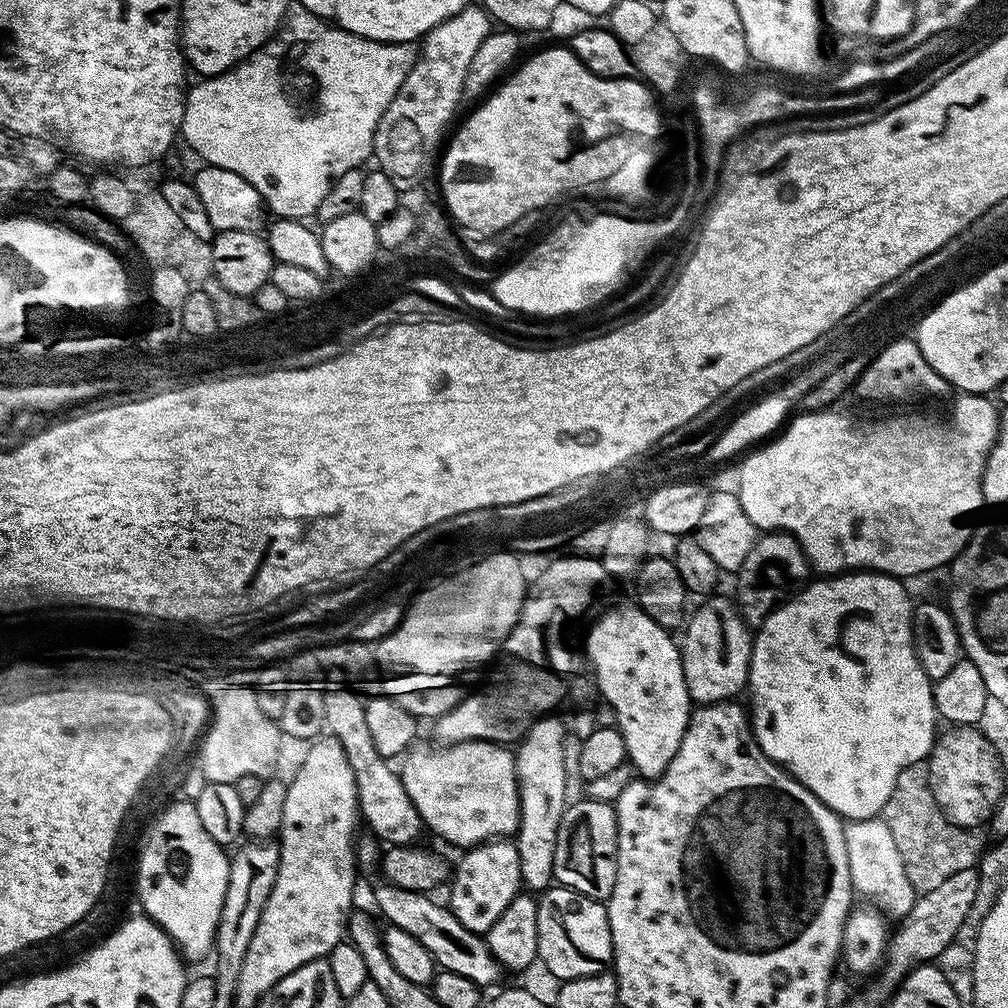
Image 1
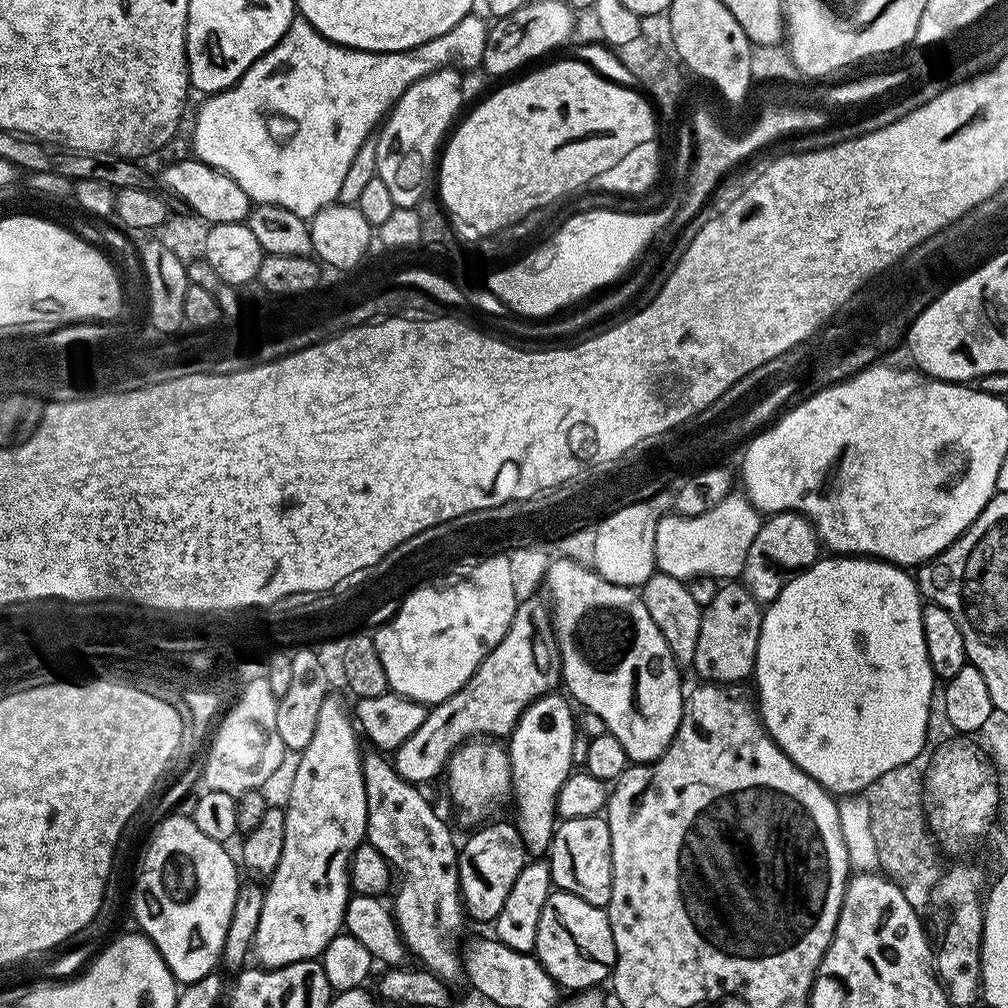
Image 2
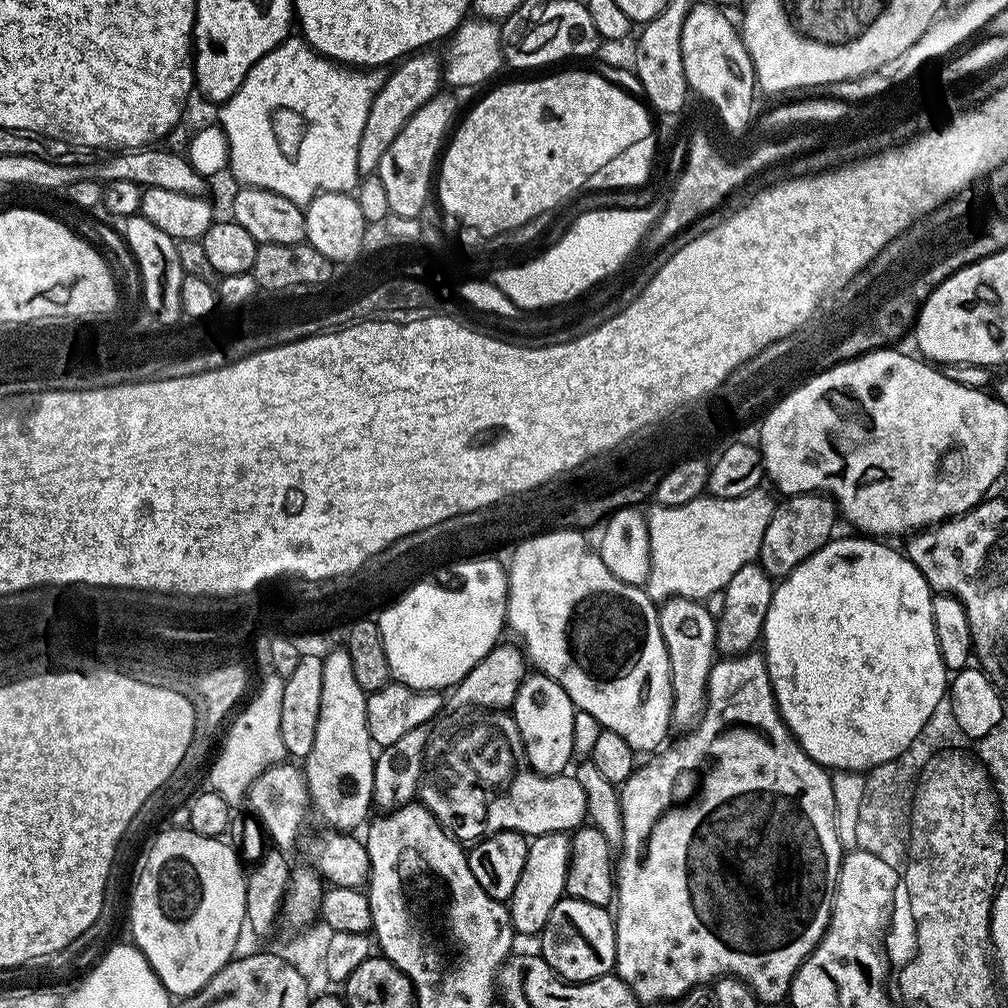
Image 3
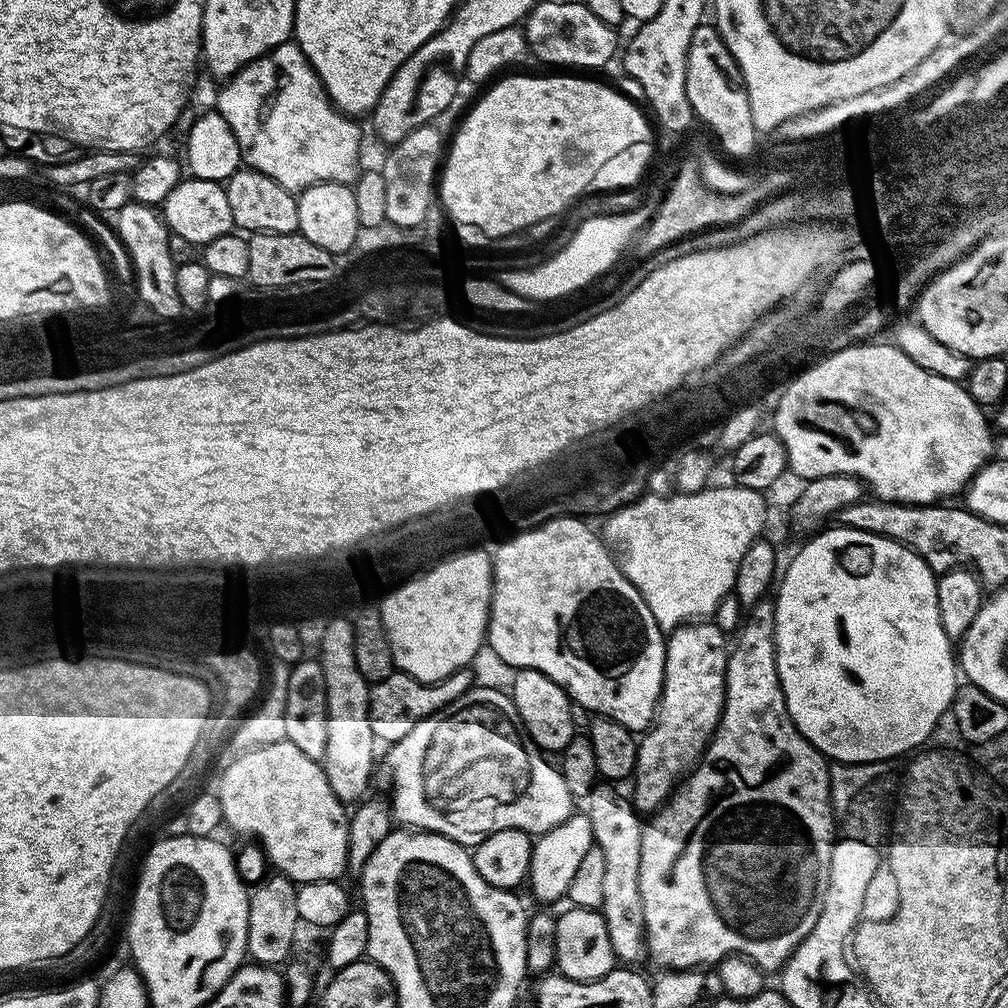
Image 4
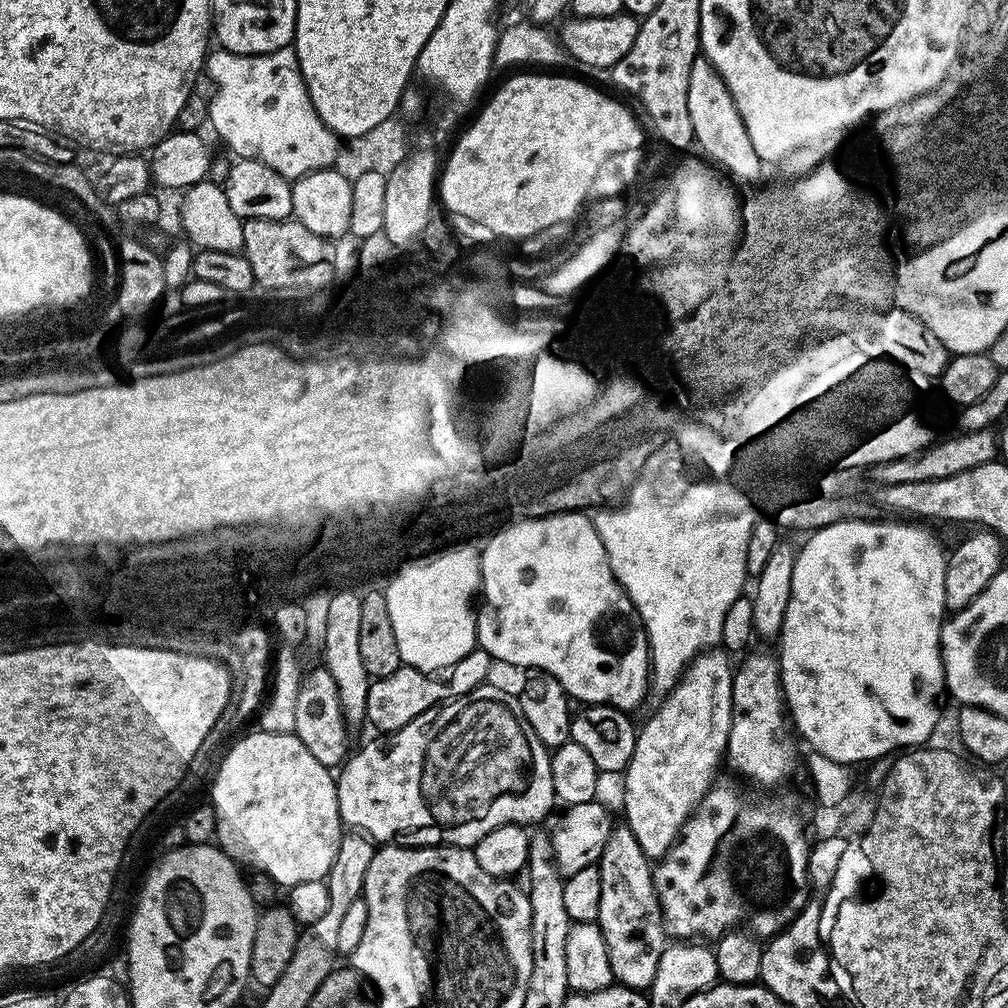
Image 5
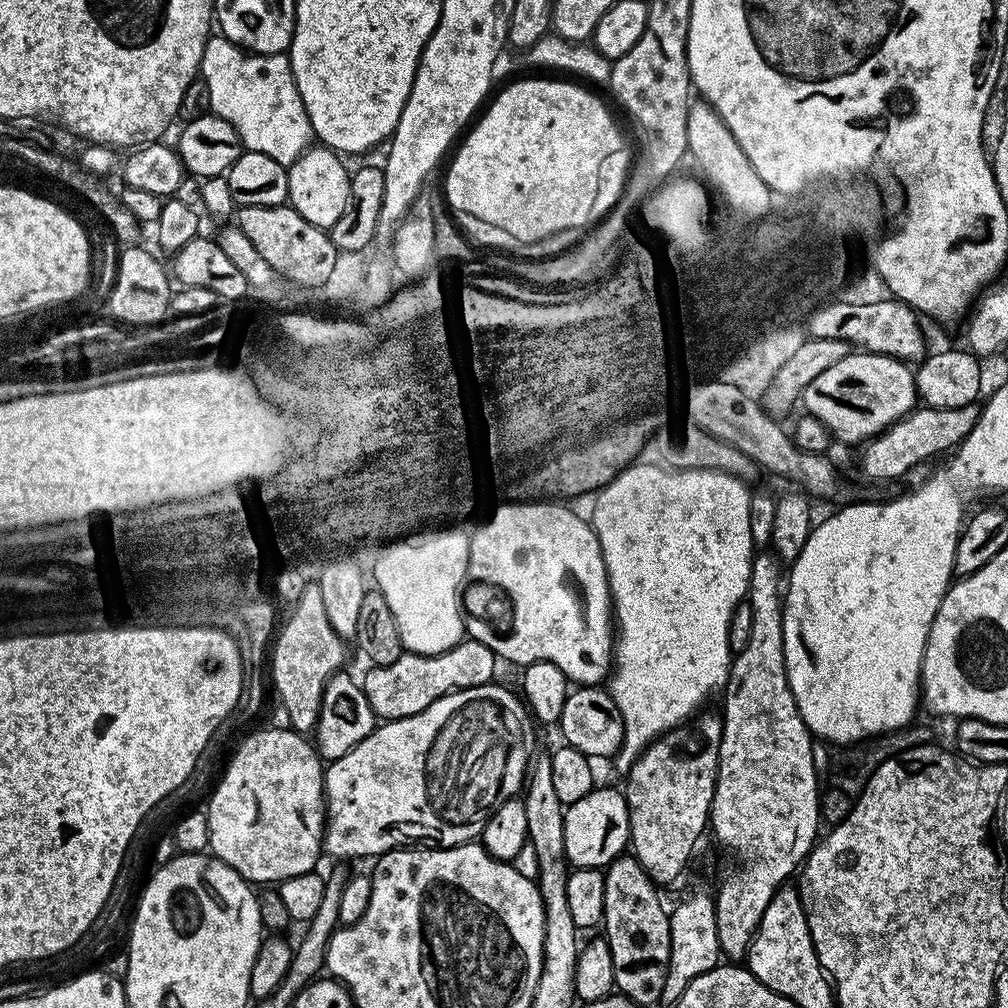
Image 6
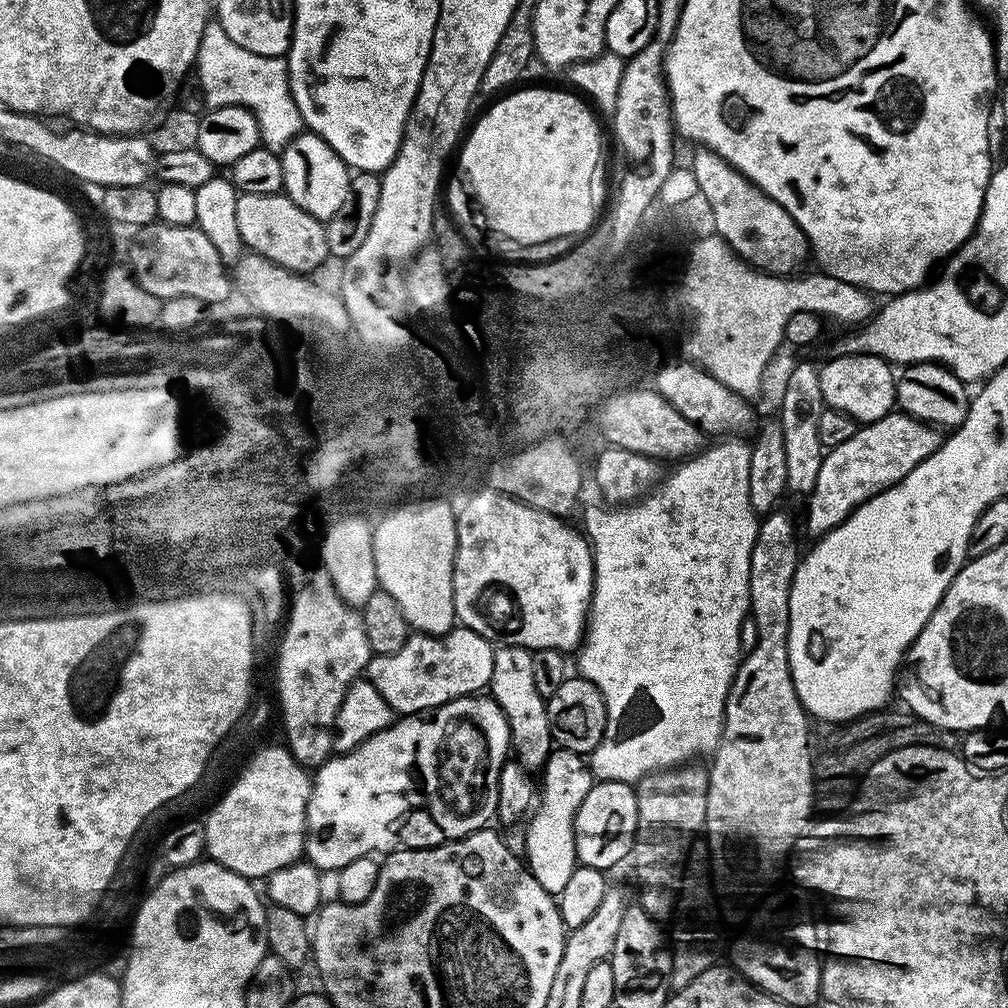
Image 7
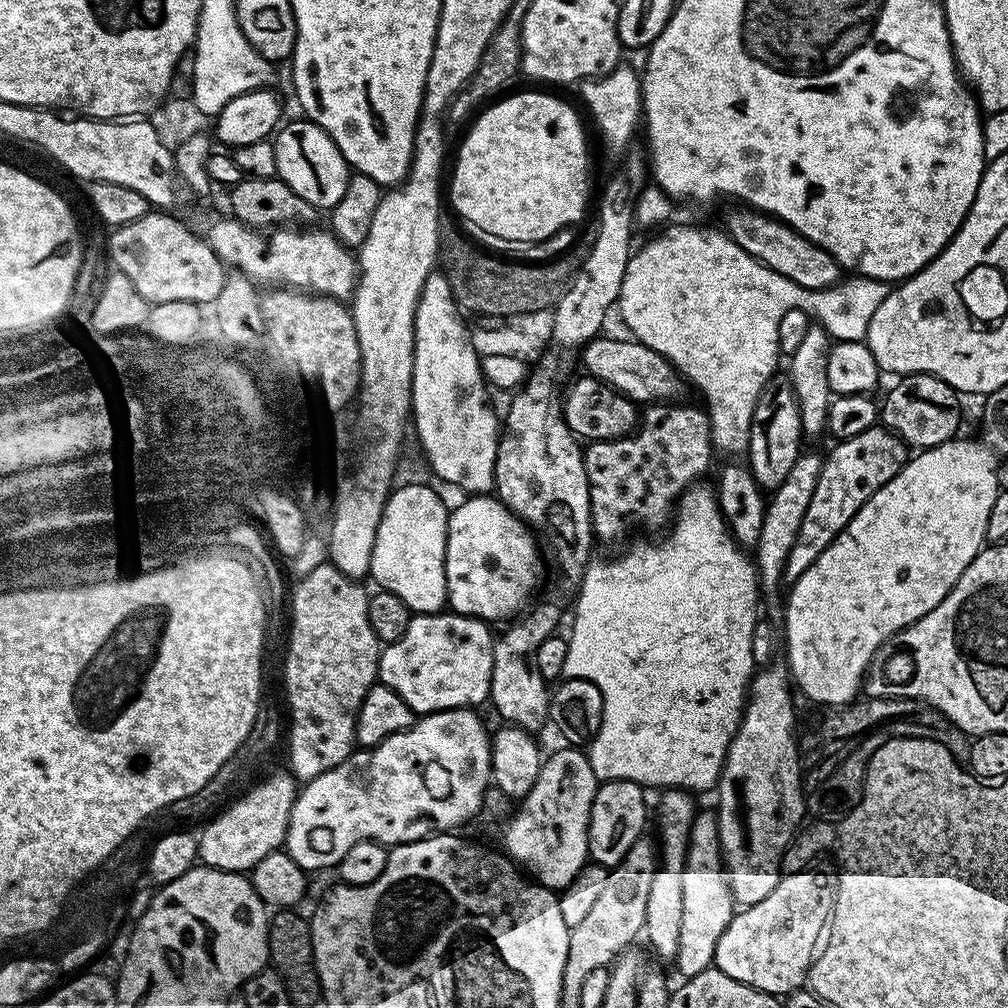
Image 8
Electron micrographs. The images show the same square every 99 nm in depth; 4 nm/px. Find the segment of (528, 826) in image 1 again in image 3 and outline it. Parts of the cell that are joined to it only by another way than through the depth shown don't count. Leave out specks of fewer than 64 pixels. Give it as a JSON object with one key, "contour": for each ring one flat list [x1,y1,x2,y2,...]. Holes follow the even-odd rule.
{"contour":[[543,674,525,675,510,714,516,719,526,758,533,770,541,776,561,775,567,769,564,767,573,763,574,718,577,711,570,694,566,694,566,690,558,682]]}

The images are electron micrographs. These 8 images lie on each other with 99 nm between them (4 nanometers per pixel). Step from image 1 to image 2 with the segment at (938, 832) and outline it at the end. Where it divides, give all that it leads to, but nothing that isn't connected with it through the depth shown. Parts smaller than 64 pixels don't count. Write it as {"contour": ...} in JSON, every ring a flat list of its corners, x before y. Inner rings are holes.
{"contour":[[915,756,902,766,894,766,894,770,886,770,886,774,879,776,866,792,870,802,870,830,874,830,880,865,895,880,902,894,906,894,906,902,917,910,933,899,942,875,941,853,928,827,928,817,924,815,925,767,925,757]]}

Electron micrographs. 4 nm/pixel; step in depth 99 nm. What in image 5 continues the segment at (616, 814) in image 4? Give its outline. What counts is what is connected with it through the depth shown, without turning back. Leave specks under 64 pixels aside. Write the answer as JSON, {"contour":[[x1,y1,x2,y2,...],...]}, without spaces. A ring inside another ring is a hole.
{"contour":[[626,826,613,827,598,861,602,878,602,898,598,902,595,923,600,925,610,958,612,979,626,988,647,990,654,982,658,958,666,947,664,916,660,913,660,897,652,881,653,865,638,846,638,838]]}

